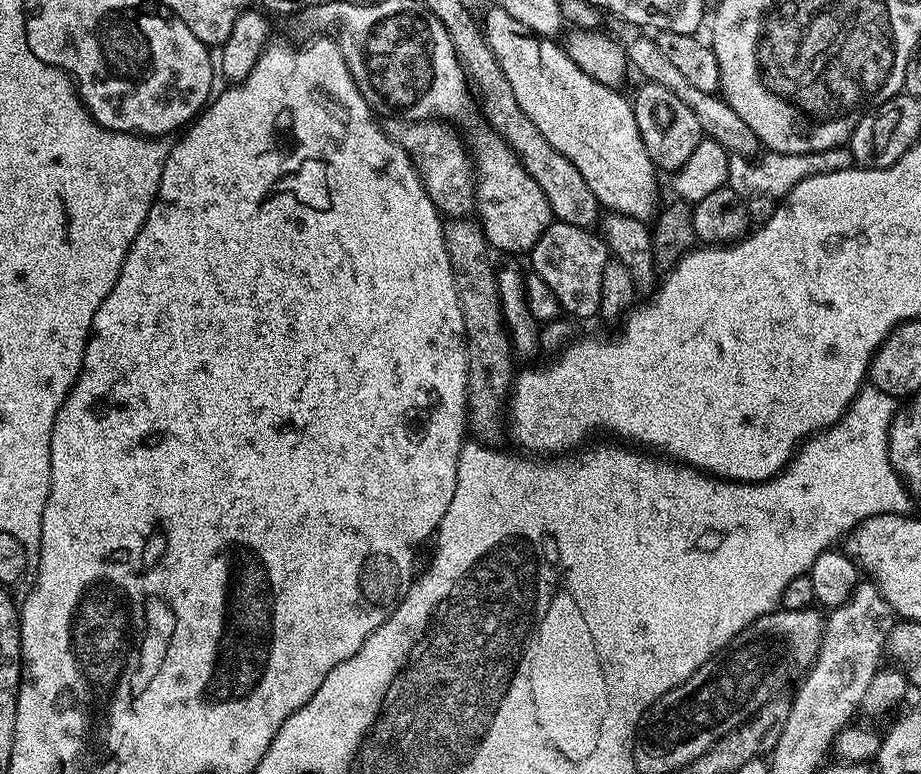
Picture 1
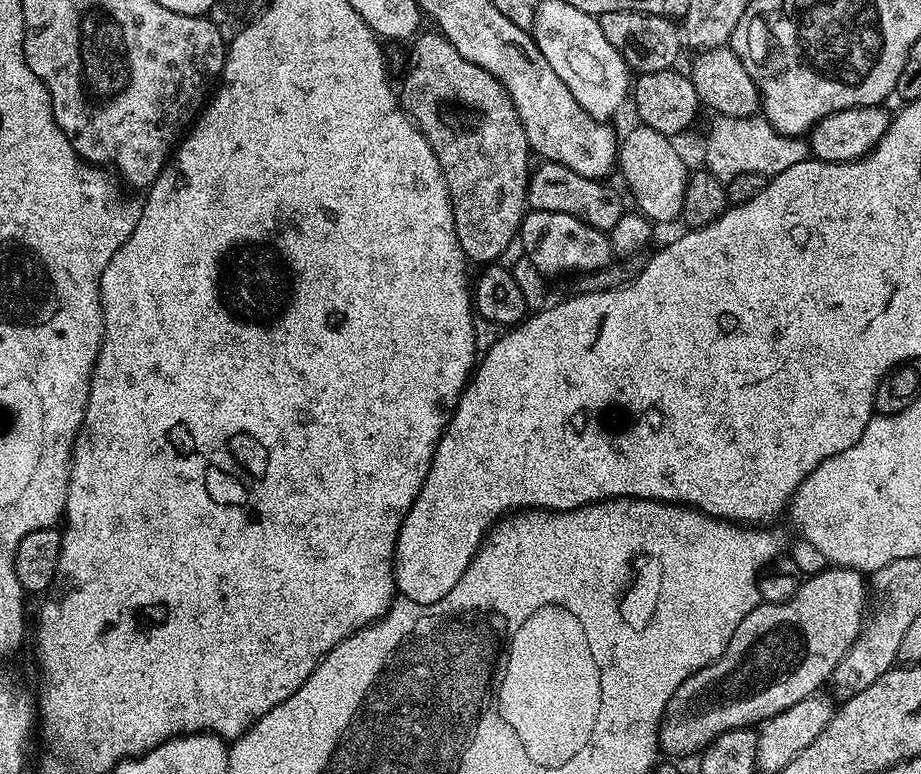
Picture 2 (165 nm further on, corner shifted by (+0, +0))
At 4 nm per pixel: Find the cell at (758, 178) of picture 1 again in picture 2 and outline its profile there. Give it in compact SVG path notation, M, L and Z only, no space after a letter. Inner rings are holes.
M755 115L750 118L717 117L706 142L705 169L727 184L742 173L777 176L809 157L809 143L801 137L784 136L768 120Z

